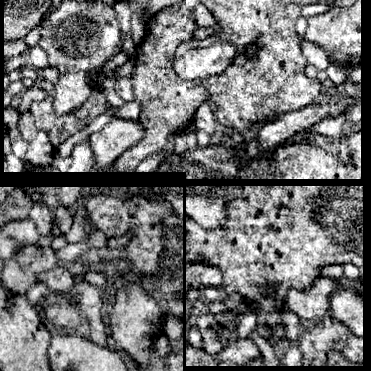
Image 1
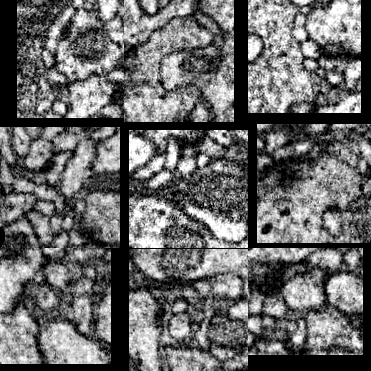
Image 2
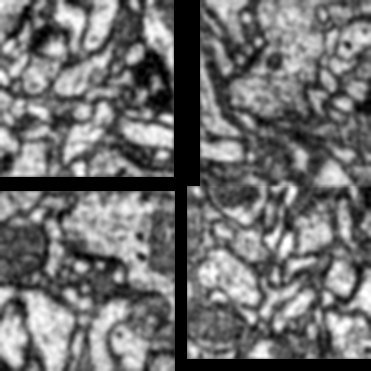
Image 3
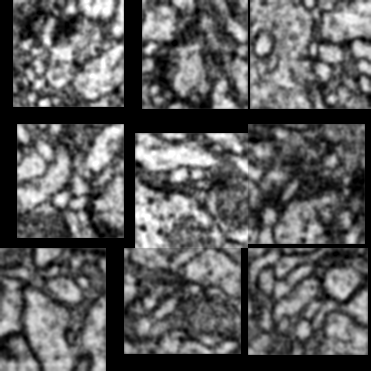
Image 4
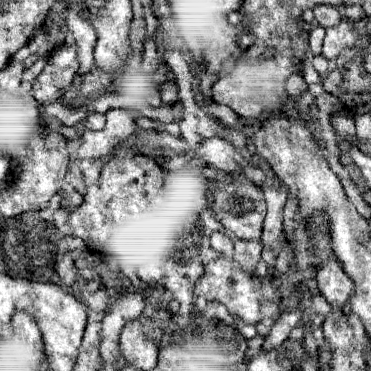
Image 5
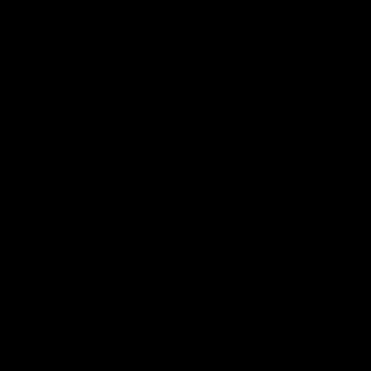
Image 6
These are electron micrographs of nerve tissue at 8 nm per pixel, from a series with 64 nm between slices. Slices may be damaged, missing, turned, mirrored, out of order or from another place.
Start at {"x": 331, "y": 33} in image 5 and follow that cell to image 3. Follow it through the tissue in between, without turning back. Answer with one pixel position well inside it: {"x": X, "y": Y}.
{"x": 362, "y": 34}

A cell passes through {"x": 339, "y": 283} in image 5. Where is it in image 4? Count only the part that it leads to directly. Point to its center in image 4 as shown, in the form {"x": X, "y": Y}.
{"x": 342, "y": 284}

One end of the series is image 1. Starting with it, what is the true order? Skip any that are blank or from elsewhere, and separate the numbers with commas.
1, 2, 4, 3, 5

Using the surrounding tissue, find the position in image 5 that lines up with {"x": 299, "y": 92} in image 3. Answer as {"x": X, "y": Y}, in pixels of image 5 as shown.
{"x": 285, "y": 92}

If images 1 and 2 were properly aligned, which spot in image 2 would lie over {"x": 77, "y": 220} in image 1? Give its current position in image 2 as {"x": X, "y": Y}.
{"x": 76, "y": 221}

